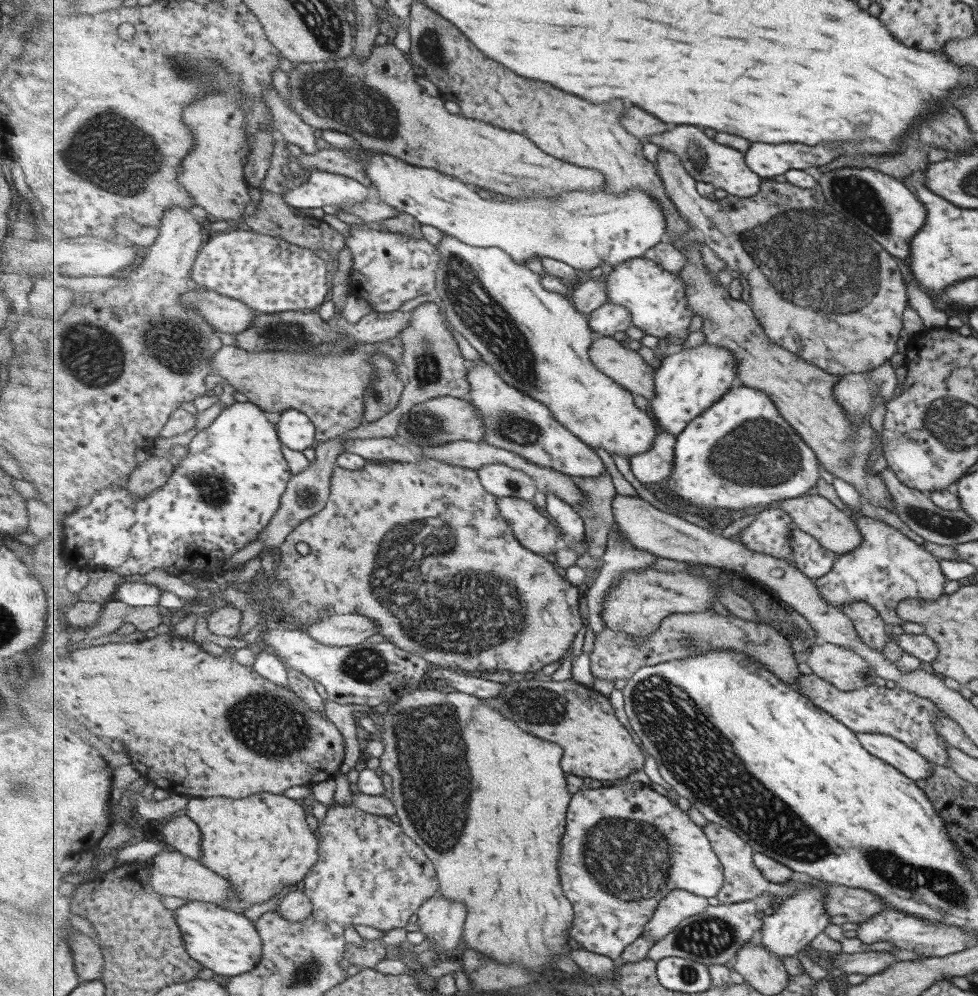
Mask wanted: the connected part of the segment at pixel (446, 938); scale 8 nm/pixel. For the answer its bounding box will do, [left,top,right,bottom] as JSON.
[417,892,468,954]

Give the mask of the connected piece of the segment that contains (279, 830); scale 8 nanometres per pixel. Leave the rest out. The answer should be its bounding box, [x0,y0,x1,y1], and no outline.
[186,793,320,906]

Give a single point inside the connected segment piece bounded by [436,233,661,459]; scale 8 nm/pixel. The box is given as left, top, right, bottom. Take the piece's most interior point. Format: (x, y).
(536, 339)

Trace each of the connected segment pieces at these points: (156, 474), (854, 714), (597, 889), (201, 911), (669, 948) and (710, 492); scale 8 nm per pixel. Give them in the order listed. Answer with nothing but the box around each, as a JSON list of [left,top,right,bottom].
[[126,454,174,499],[789,673,949,767],[563,781,726,961],[174,899,263,978],[647,901,763,966],[665,385,819,510]]

